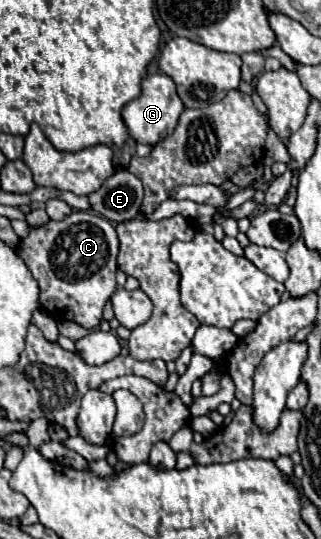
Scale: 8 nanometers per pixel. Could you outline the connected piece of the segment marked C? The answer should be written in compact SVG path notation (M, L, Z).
M71 212L59 222L47 222L39 228L29 228L29 234L19 242L17 254L29 266L41 288L41 306L55 320L71 320L83 328L97 328L103 318L103 308L117 288L117 254L119 238L115 228L95 212Z

